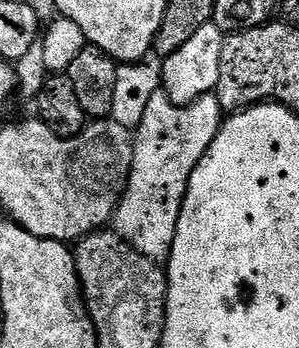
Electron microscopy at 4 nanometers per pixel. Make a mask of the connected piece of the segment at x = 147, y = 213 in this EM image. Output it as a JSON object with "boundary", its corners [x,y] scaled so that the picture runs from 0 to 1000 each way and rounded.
{"boundary":[[[552,259],[508,270],[482,316],[482,339],[468,339],[468,362],[448,379],[441,489],[421,526],[421,549],[408,555],[375,624],[378,664],[502,747],[565,750],[569,713],[589,684],[589,649],[602,638],[602,603],[609,575],[622,566],[629,523],[669,454],[682,454],[696,420],[709,420],[722,385],[739,374],[746,342],[749,316],[736,305],[726,273],[672,276],[635,299],[579,299]]]}

